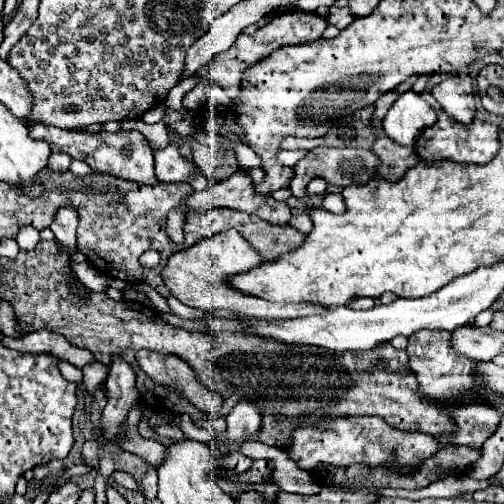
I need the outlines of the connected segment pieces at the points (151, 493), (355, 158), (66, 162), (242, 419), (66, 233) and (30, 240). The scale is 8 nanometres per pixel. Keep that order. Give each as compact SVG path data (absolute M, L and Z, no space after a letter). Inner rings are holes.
M150 468L148 470L148 474L142 480L142 486L144 486L146 500L152 502L156 498L156 494L158 494L158 474L156 474L156 468Z
M314 148L304 160L300 160L294 166L294 178L290 182L290 190L296 198L306 196L306 186L312 178L324 178L328 184L336 184L340 188L346 188L354 182L362 182L368 176L374 176L380 166L380 158L364 148ZM360 170L364 170L360 174Z
M52 154L48 160L48 168L54 172L66 172L70 166L70 156L68 154Z
M238 402L236 408L230 410L230 414L226 416L228 422L228 438L230 440L248 440L252 434L256 434L260 430L260 410L256 406L252 406L250 402Z
M62 208L56 214L54 224L50 226L50 230L56 236L56 244L60 250L68 252L72 256L72 252L76 250L76 226L78 226L78 214L72 208Z
M20 228L18 230L18 236L16 236L16 242L20 248L24 250L32 250L40 240L40 234L36 228Z

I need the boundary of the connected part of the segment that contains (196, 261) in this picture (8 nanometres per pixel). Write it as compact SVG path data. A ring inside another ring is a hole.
M226 230L214 236L208 236L200 242L196 242L192 248L180 250L168 258L168 264L160 270L160 276L168 290L186 306L200 308L200 310L230 310L230 312L244 312L256 318L268 318L268 320L278 320L278 318L298 318L298 316L308 316L308 314L322 314L326 308L320 308L316 304L274 304L266 302L260 298L244 296L232 288L228 288L226 278L252 270L254 266L260 266L260 254L244 242L240 232L236 230Z

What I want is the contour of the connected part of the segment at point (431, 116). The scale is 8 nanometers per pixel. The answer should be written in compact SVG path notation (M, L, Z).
M404 92L382 120L384 134L398 146L414 146L424 128L434 126L436 110L416 92Z

